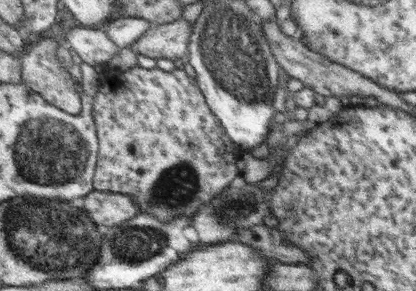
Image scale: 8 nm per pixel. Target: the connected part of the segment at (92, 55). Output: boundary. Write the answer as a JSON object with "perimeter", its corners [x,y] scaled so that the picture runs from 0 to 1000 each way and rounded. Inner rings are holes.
{"perimeter":[[[195,86],[163,103],[156,134],[200,213],[236,237],[250,230],[255,210],[272,203],[291,165],[260,124],[252,100]]]}

